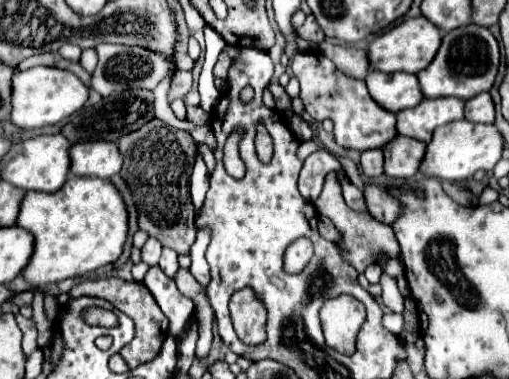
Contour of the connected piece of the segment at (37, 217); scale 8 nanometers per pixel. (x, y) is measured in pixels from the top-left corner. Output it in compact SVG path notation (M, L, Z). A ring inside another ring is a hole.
M68 175L62 189L56 193L30 191L20 203L16 225L30 231L34 237L34 253L28 267L22 271L26 283L34 289L33 315L38 331L38 347L44 347L52 337L52 322L42 313L44 289L70 277L82 277L102 265L116 261L128 233L128 213L122 197L110 181L98 177Z

